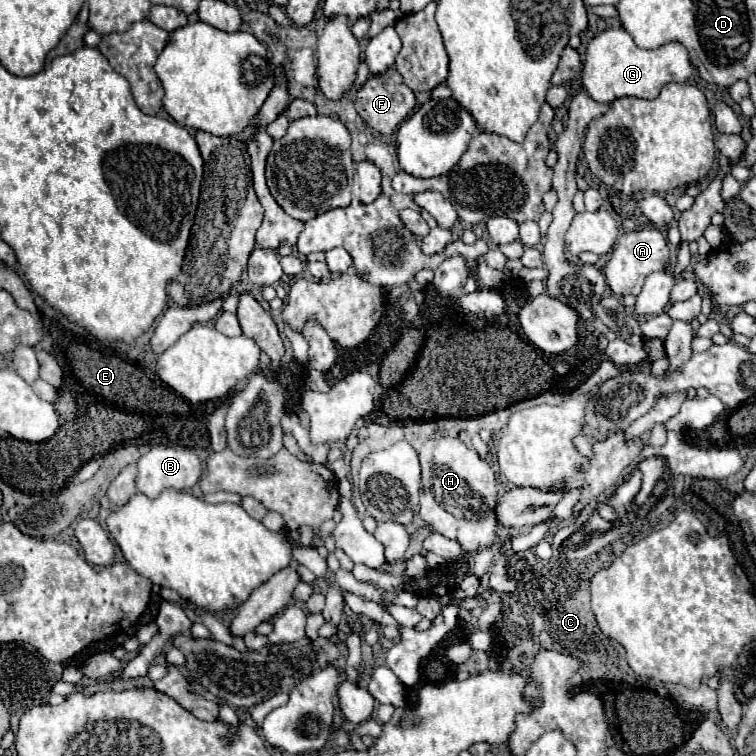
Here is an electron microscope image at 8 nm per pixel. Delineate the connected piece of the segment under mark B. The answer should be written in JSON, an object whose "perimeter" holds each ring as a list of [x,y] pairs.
{"perimeter":[[[154,445],[146,455],[138,459],[136,487],[140,493],[144,493],[150,499],[158,497],[168,487],[184,491],[184,489],[194,487],[200,481],[202,469],[204,469],[204,463],[194,449],[188,449],[182,445]]]}

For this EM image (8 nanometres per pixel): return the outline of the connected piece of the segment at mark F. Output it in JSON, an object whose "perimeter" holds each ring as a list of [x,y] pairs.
{"perimeter":[[[390,67],[386,73],[378,75],[378,77],[370,77],[362,89],[354,95],[354,105],[356,105],[356,111],[360,113],[360,117],[364,119],[366,125],[370,125],[376,133],[384,135],[384,137],[390,137],[402,121],[406,121],[406,117],[410,115],[410,111],[414,109],[414,93],[412,89],[402,81],[400,73]]]}

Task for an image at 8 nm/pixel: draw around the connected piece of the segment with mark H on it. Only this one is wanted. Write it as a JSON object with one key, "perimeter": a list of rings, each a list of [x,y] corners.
{"perimeter":[[[458,437],[430,439],[420,449],[422,485],[418,517],[438,531],[440,535],[454,539],[470,553],[488,547],[496,539],[496,473],[474,449],[466,447]]]}

